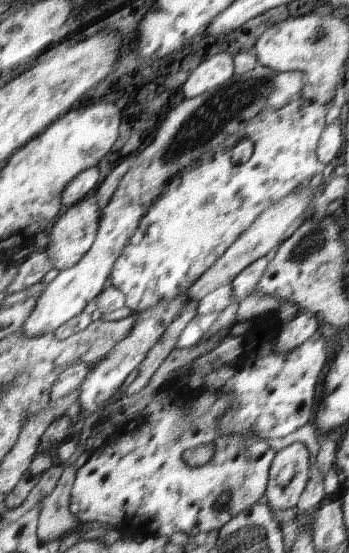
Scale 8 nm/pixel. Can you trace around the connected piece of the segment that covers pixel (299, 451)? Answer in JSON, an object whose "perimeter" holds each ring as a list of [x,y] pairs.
{"perimeter":[[[303,442],[276,453],[271,466],[271,480],[268,481],[268,505],[274,509],[293,508],[309,480],[310,454]]]}

